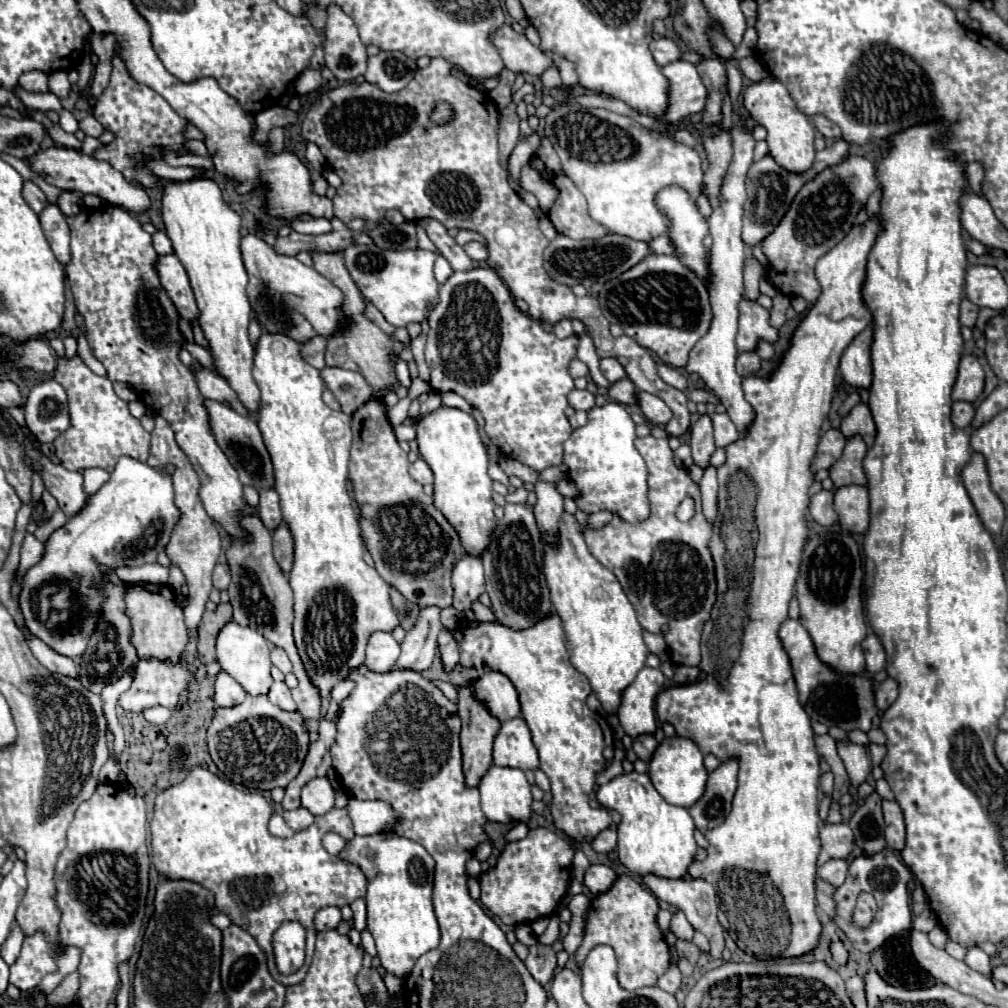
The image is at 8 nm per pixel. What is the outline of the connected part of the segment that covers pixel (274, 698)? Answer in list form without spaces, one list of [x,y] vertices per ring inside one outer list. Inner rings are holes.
[[[272,667],[272,675],[274,675],[274,683],[270,687],[270,693],[268,693],[268,699],[278,705],[280,709],[286,709],[286,711],[294,711],[296,709],[296,703],[292,701],[292,695],[290,695],[290,689],[286,687],[284,679],[282,679],[282,673]]]

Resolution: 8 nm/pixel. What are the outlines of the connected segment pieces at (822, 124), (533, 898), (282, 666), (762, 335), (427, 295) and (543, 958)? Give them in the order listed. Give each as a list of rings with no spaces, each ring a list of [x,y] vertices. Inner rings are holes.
[[[814,115],[812,117],[816,129],[826,137],[826,139],[840,139],[840,127],[832,121],[828,121],[824,115]]]
[[[542,827],[530,829],[524,839],[506,843],[502,853],[500,853],[500,857],[496,859],[496,865],[478,875],[478,881],[480,881],[480,903],[492,915],[496,915],[502,923],[514,925],[514,927],[516,925],[524,925],[524,923],[532,923],[532,921],[536,921],[540,917],[552,915],[556,911],[560,899],[564,897],[566,889],[568,889],[568,883],[570,883],[570,877],[572,877],[572,855],[574,855],[574,849],[558,833],[542,829]]]
[[[274,647],[274,649],[272,649],[272,663],[274,663],[282,673],[290,673],[290,671],[292,671],[292,663],[290,663],[288,655],[286,655],[280,647]]]
[[[742,299],[742,303],[740,303],[740,331],[736,337],[738,353],[756,349],[756,343],[762,339],[774,343],[778,339],[778,329],[770,327],[768,309],[760,307],[758,303]]]
[[[350,245],[344,249],[344,263],[360,289],[362,297],[370,301],[394,327],[404,327],[410,321],[422,321],[430,309],[430,301],[438,301],[438,285],[434,281],[434,251],[382,251],[376,245]]]
[[[536,943],[534,947],[530,947],[530,953],[528,953],[524,965],[540,985],[548,985],[550,979],[554,977],[554,969],[556,969],[556,951],[548,945]]]

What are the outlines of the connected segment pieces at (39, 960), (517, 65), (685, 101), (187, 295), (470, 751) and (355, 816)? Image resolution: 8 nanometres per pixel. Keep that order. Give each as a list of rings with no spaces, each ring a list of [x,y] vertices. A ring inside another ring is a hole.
[[[42,933],[24,939],[22,953],[10,967],[10,983],[20,991],[32,991],[40,979],[56,971],[56,957],[52,955],[52,945]]]
[[[504,23],[494,35],[492,43],[496,45],[504,67],[520,73],[540,73],[552,65],[552,61],[534,47],[522,33],[516,33],[508,23]]]
[[[674,61],[666,67],[662,67],[662,73],[670,83],[668,109],[662,115],[662,121],[678,123],[704,109],[706,87],[702,85],[702,79],[700,79],[694,63]]]
[[[174,253],[162,255],[156,259],[156,273],[160,273],[160,283],[164,285],[168,297],[176,305],[178,313],[184,319],[194,321],[198,317],[198,307],[188,283],[188,275]]]
[[[470,683],[460,687],[460,697],[458,697],[458,713],[462,719],[462,733],[460,733],[460,745],[462,745],[462,769],[466,777],[468,787],[476,787],[482,779],[482,775],[488,771],[492,765],[492,741],[500,729],[500,721],[494,719],[486,707],[474,699]]]
[[[352,797],[346,809],[354,823],[356,835],[382,833],[384,829],[392,829],[400,821],[400,815],[384,801],[360,801]]]

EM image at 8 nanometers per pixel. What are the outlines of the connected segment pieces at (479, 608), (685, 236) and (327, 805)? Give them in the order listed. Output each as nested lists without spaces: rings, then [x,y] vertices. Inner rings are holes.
[[[479,600],[473,602],[471,610],[474,612],[477,620],[479,622],[491,622],[495,620],[494,613],[488,607],[483,604],[480,604]]]
[[[666,187],[664,191],[658,193],[656,197],[656,203],[662,211],[666,211],[672,219],[672,227],[668,231],[672,243],[676,245],[678,249],[678,259],[688,267],[692,269],[696,275],[700,275],[702,279],[708,275],[708,263],[706,263],[706,257],[708,257],[708,249],[702,245],[702,239],[708,235],[708,223],[702,219],[702,215],[698,213],[698,207],[696,203],[688,197],[688,193],[680,187]]]
[[[314,777],[304,785],[302,807],[312,815],[324,815],[334,807],[334,789],[326,777]]]

